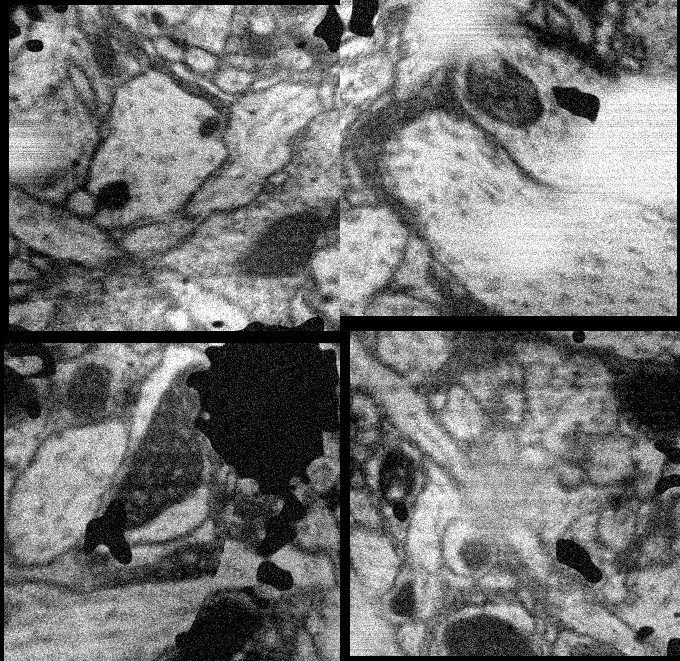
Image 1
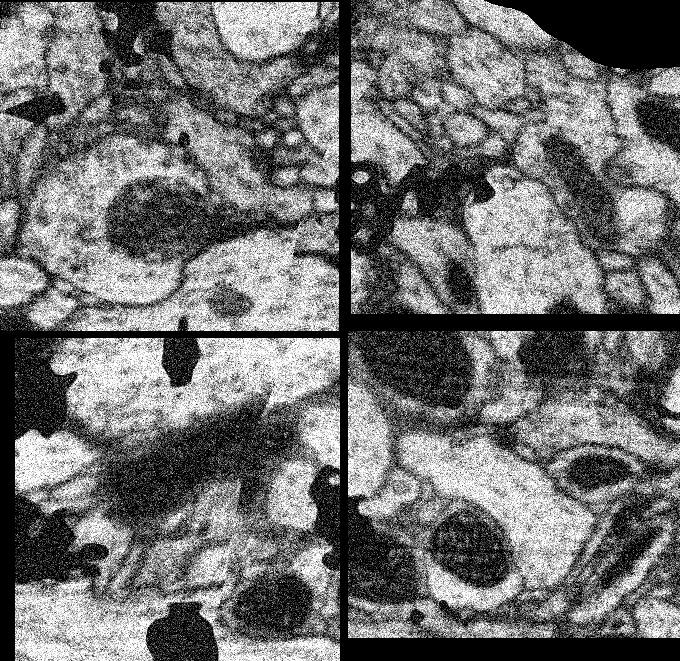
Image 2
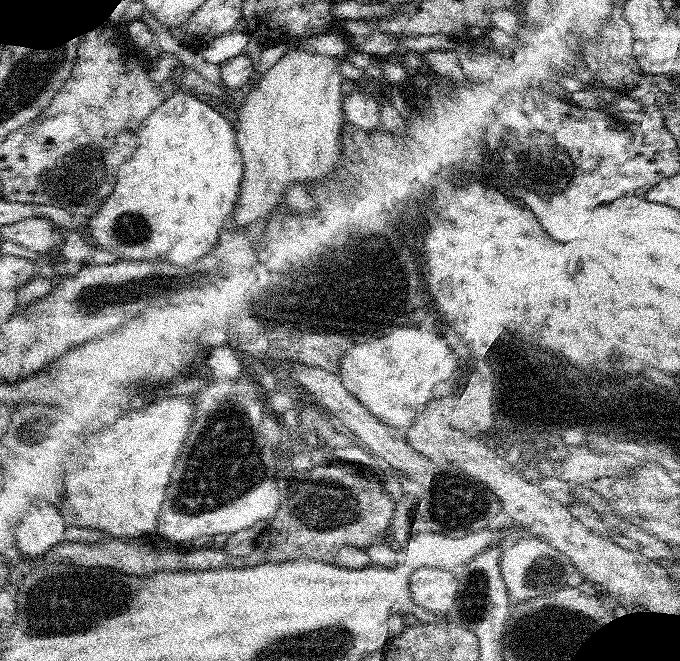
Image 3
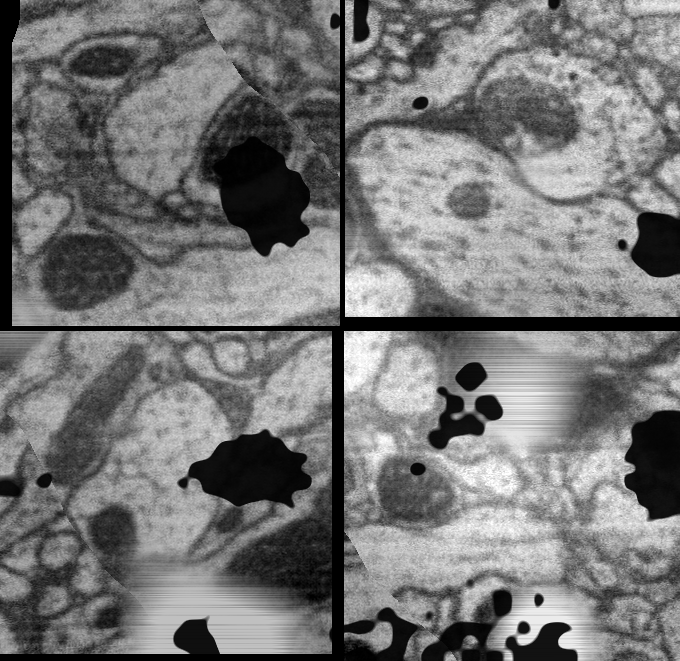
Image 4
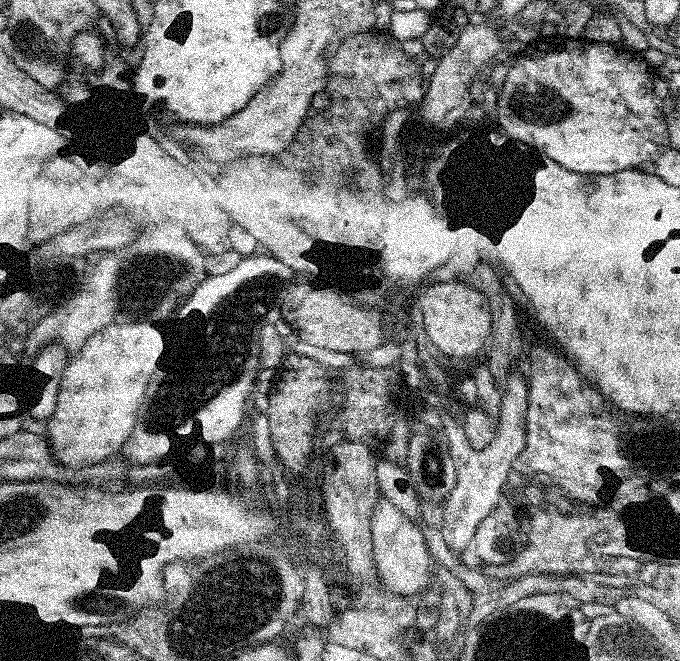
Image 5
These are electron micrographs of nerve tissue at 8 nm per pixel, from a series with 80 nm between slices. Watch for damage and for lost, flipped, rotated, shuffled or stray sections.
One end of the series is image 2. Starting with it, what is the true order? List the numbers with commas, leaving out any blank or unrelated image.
2, 4, 3, 1, 5

